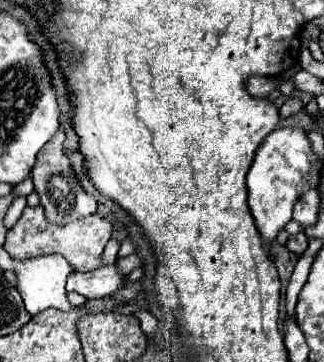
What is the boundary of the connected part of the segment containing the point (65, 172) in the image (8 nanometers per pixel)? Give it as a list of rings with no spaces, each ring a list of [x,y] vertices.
[[[57,131],[55,139],[51,139],[51,143],[47,143],[47,147],[43,147],[43,151],[39,151],[37,163],[31,171],[35,191],[39,193],[41,205],[45,209],[45,217],[49,223],[55,223],[55,225],[67,225],[71,221],[79,221],[83,217],[89,217],[97,211],[95,197],[87,195],[81,189],[81,185],[79,185],[79,181],[77,181],[77,177],[69,165],[69,159],[63,153],[63,141],[65,141],[63,131]]]

